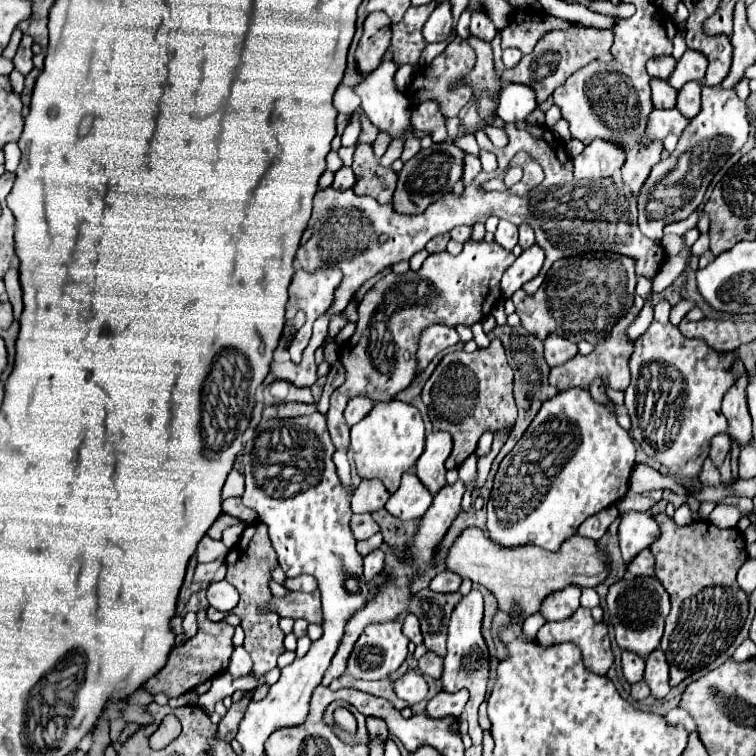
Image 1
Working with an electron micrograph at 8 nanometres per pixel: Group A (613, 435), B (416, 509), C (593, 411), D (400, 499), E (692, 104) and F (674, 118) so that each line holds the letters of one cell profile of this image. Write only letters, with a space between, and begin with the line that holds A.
A C
B D
E
F

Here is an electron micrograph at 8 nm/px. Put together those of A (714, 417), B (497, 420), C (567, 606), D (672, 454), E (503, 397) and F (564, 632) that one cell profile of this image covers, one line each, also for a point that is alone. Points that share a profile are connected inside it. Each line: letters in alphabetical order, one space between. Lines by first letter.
A D
B E
C
F

